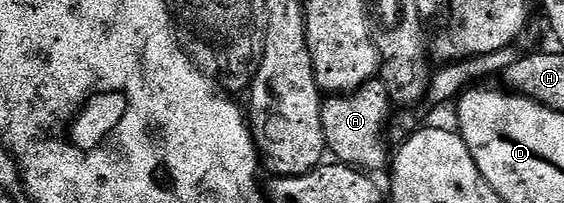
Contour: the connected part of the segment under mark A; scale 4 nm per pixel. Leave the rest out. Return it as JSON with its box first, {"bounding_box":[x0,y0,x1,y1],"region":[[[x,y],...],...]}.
{"bounding_box":[322,79,394,173],"region":[[[371,79],[351,93],[340,93],[328,97],[322,103],[322,133],[325,148],[333,160],[347,163],[365,173],[376,173],[389,166],[390,147],[384,144],[384,126],[394,104],[386,85],[381,79]]]}

